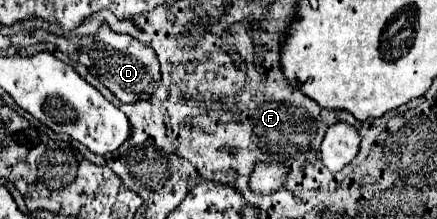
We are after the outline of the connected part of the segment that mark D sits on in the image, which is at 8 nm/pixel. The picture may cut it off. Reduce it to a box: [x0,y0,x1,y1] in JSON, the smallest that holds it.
[74,25,162,103]

